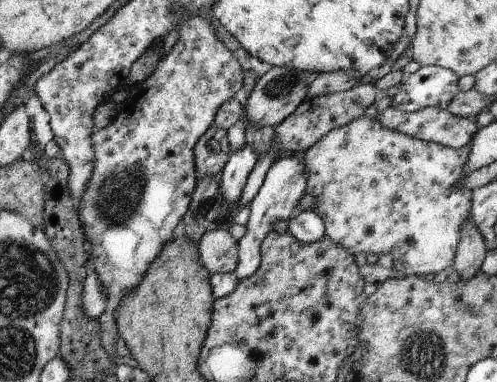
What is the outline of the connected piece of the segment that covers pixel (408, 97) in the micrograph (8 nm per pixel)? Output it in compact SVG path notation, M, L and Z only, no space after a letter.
M420 67L413 74L406 75L392 96L391 106L407 113L426 107L446 109L460 92L459 80L459 75L444 67Z

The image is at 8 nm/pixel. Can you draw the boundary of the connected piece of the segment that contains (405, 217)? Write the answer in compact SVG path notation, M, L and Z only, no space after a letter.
M363 114L360 118L355 118L351 123L332 129L328 134L325 134L320 141L302 155L303 163L306 165L307 185L305 192L317 199L317 203L311 208L325 224L324 236L331 238L337 245L345 248L351 255L356 254L390 254L393 260L402 260L406 264L406 268L416 274L422 276L426 274L438 274L445 268L452 268L453 262L457 256L458 248L462 238L463 223L470 220L472 217L472 190L456 185L468 174L467 163L469 162L469 154L471 152L471 143L454 149L447 147L442 143L434 141L426 141L409 134L404 134L402 131L391 129L384 126L378 118Z

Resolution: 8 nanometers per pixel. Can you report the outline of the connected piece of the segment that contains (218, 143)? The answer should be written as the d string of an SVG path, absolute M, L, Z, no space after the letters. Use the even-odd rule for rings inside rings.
M212 126L200 138L196 148L199 179L214 177L225 168L231 154L227 130Z

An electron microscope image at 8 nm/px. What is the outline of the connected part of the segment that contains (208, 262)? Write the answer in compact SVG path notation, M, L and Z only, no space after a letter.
M222 228L205 232L199 240L199 254L202 266L210 274L232 273L237 269L237 240Z

